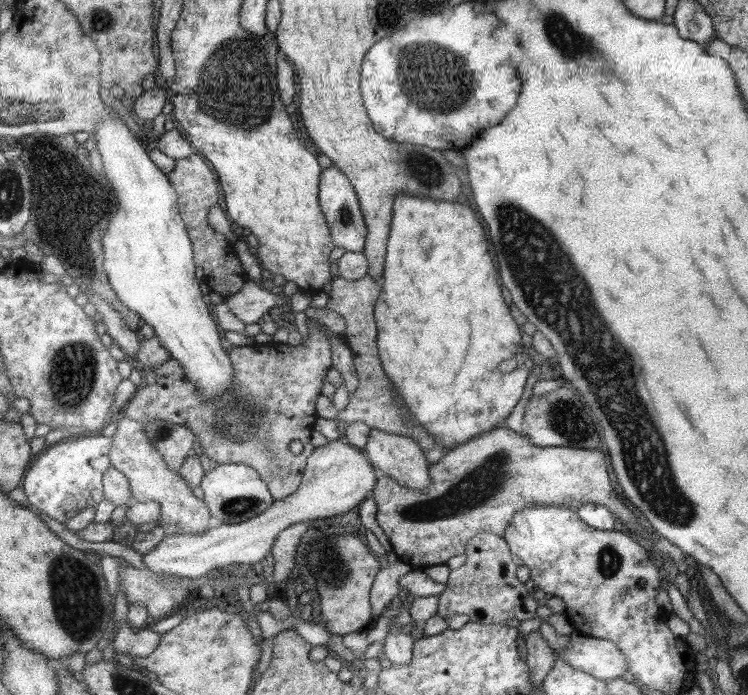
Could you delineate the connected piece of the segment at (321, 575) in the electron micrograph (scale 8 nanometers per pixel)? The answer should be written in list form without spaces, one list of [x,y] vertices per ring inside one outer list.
[[[347,530],[341,536],[325,536],[315,540],[307,546],[305,558],[321,600],[319,610],[322,620],[325,620],[325,630],[341,636],[349,632],[366,630],[365,626],[371,618],[371,582],[374,582],[379,571],[377,558],[367,550],[367,546],[359,538],[353,538],[351,530]]]

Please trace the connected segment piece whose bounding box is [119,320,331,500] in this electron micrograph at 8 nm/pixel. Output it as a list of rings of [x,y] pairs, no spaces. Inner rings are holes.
[[[309,320],[307,322],[307,338],[303,338],[300,344],[296,346],[289,346],[287,343],[274,343],[268,342],[265,344],[253,343],[249,346],[231,347],[229,350],[229,360],[233,364],[233,383],[229,389],[225,389],[225,392],[221,395],[215,395],[211,401],[205,401],[205,397],[201,393],[197,393],[195,385],[189,381],[189,378],[185,378],[185,370],[181,369],[179,362],[169,359],[159,366],[153,368],[155,373],[155,384],[149,384],[149,386],[141,385],[131,395],[129,400],[122,407],[119,415],[125,416],[129,419],[135,419],[135,421],[141,424],[147,423],[147,421],[153,421],[153,419],[165,419],[167,422],[177,423],[179,426],[188,427],[189,430],[196,435],[196,440],[202,447],[202,454],[205,454],[209,460],[213,460],[216,464],[243,464],[253,467],[253,470],[257,471],[257,474],[268,485],[268,490],[271,492],[274,500],[279,500],[289,496],[289,494],[295,493],[295,490],[300,486],[302,477],[304,476],[304,466],[308,465],[309,454],[317,448],[313,446],[313,430],[315,430],[315,420],[317,420],[317,398],[321,398],[321,390],[325,390],[325,373],[331,368],[331,346],[329,346],[329,337],[331,332],[325,328],[325,326],[319,326],[316,320]],[[293,442],[301,442],[303,448],[299,454],[294,454],[293,450],[289,449],[289,446],[293,446]]]

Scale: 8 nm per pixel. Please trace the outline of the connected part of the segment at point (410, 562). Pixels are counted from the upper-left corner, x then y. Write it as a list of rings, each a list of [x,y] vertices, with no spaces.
[[[501,426],[485,433],[479,433],[463,443],[457,443],[436,463],[430,464],[428,472],[431,485],[427,485],[421,491],[401,486],[396,479],[384,475],[376,480],[376,486],[373,486],[370,494],[376,505],[377,525],[389,539],[392,552],[395,553],[398,561],[407,564],[413,570],[444,565],[449,558],[464,554],[464,547],[477,532],[489,532],[503,537],[513,514],[525,507],[531,507],[531,505],[553,505],[576,511],[585,503],[600,504],[611,511],[619,528],[633,533],[635,536],[639,536],[639,534],[643,536],[643,528],[637,526],[631,512],[619,502],[613,488],[609,486],[605,456],[598,448],[533,446],[531,440],[521,432],[516,433]]]

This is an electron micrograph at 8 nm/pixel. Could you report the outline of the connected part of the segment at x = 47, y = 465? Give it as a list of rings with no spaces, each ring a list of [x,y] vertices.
[[[73,436],[53,444],[45,453],[35,456],[20,486],[30,506],[62,525],[69,518],[80,514],[81,510],[96,506],[103,498],[105,469],[112,465],[108,456],[111,444],[113,442],[109,436]]]

